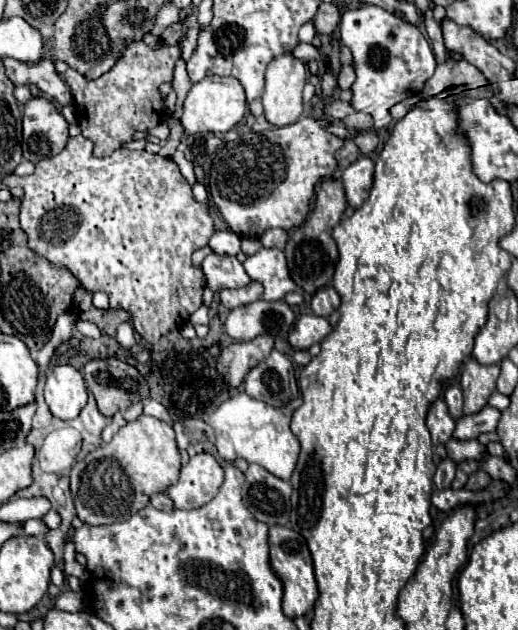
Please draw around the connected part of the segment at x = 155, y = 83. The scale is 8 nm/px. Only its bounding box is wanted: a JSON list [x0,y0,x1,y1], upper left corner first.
[65,41,181,157]

